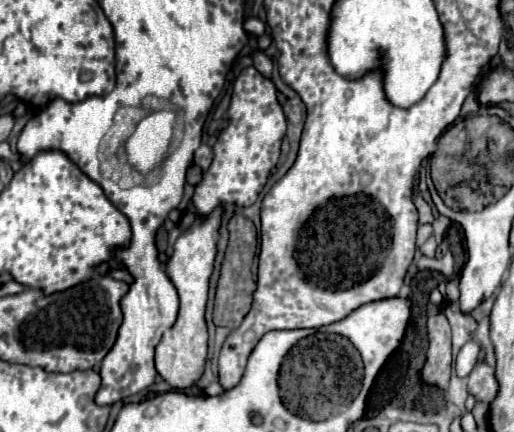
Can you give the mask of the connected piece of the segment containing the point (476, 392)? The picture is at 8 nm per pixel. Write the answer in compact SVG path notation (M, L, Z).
M478 363L468 375L468 391L478 401L492 403L492 399L496 399L498 395L498 383L496 383L494 369L486 363Z

